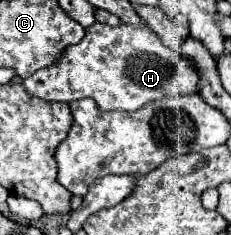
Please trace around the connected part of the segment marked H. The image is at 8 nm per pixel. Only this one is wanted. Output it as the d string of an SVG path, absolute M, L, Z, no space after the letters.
M124 23L118 27L94 25L88 29L86 39L66 49L58 63L24 79L24 87L30 95L44 101L70 103L90 97L104 111L136 111L166 95L198 91L198 71L188 59L164 47L160 37L150 29L136 29Z

